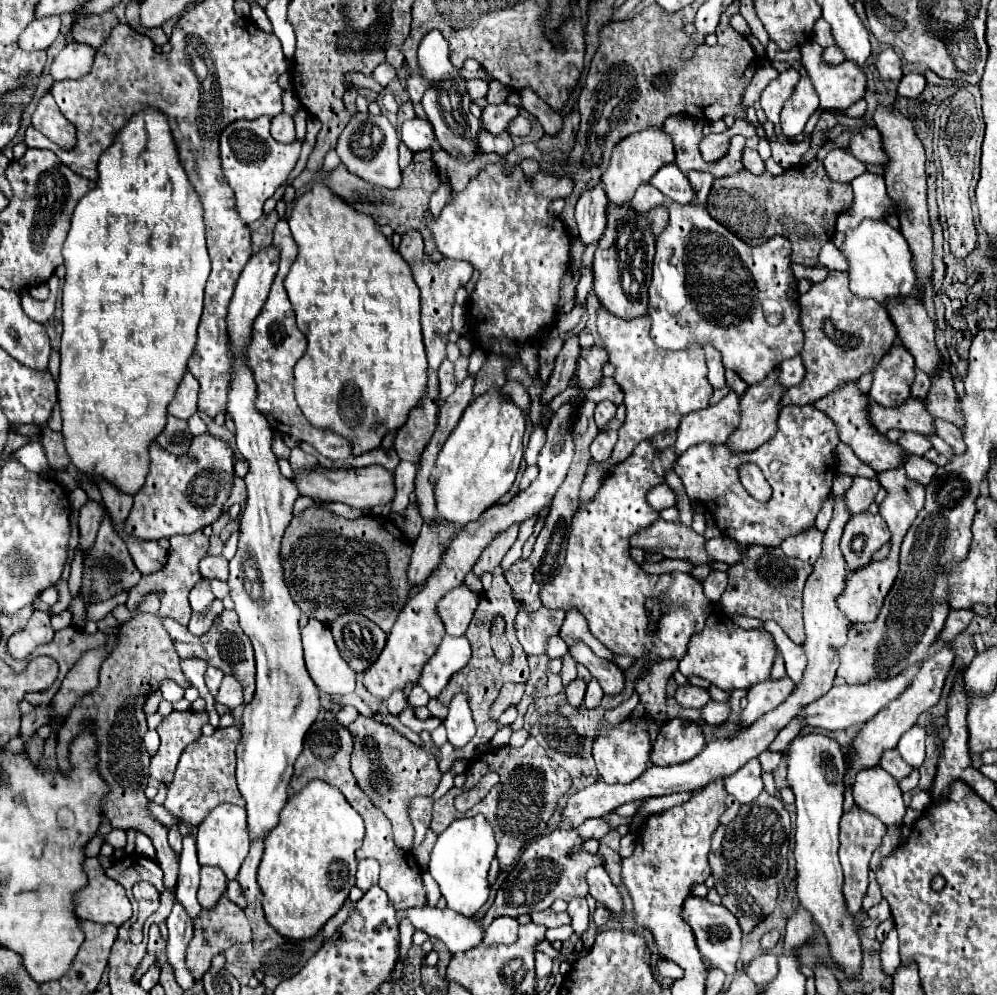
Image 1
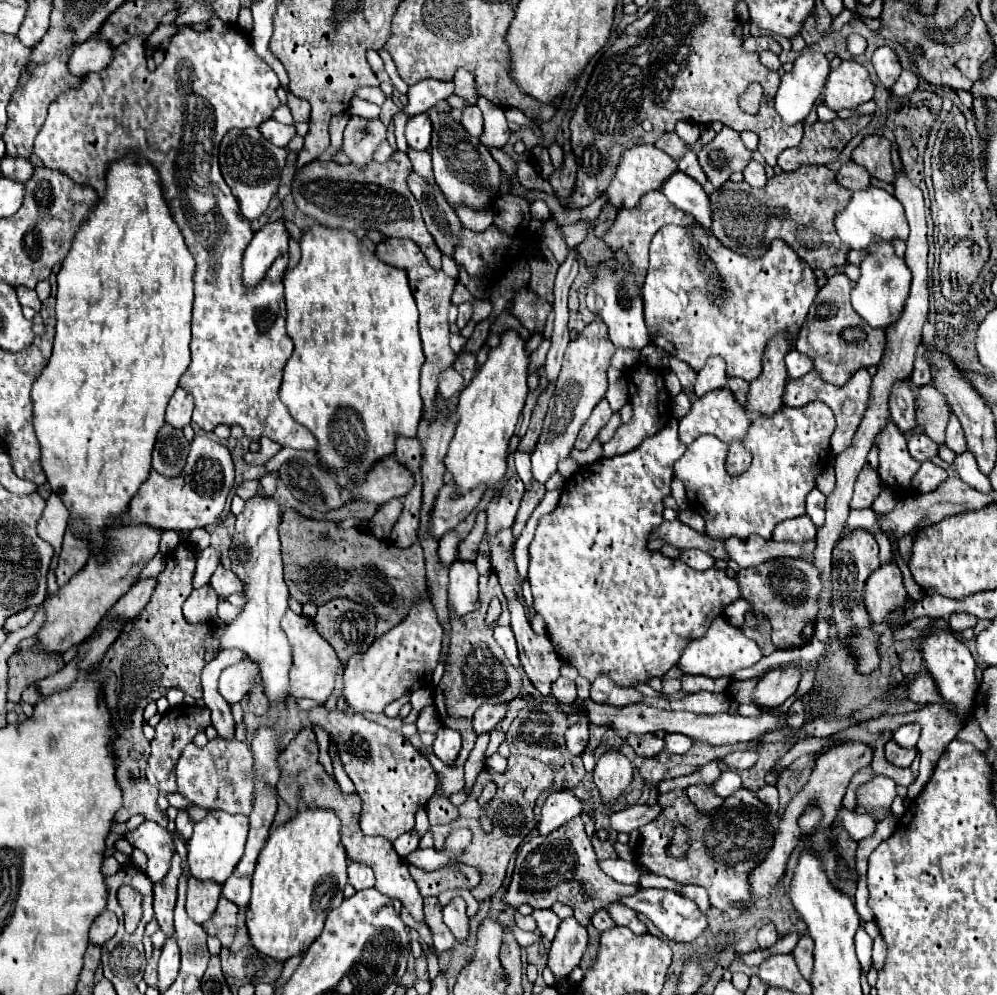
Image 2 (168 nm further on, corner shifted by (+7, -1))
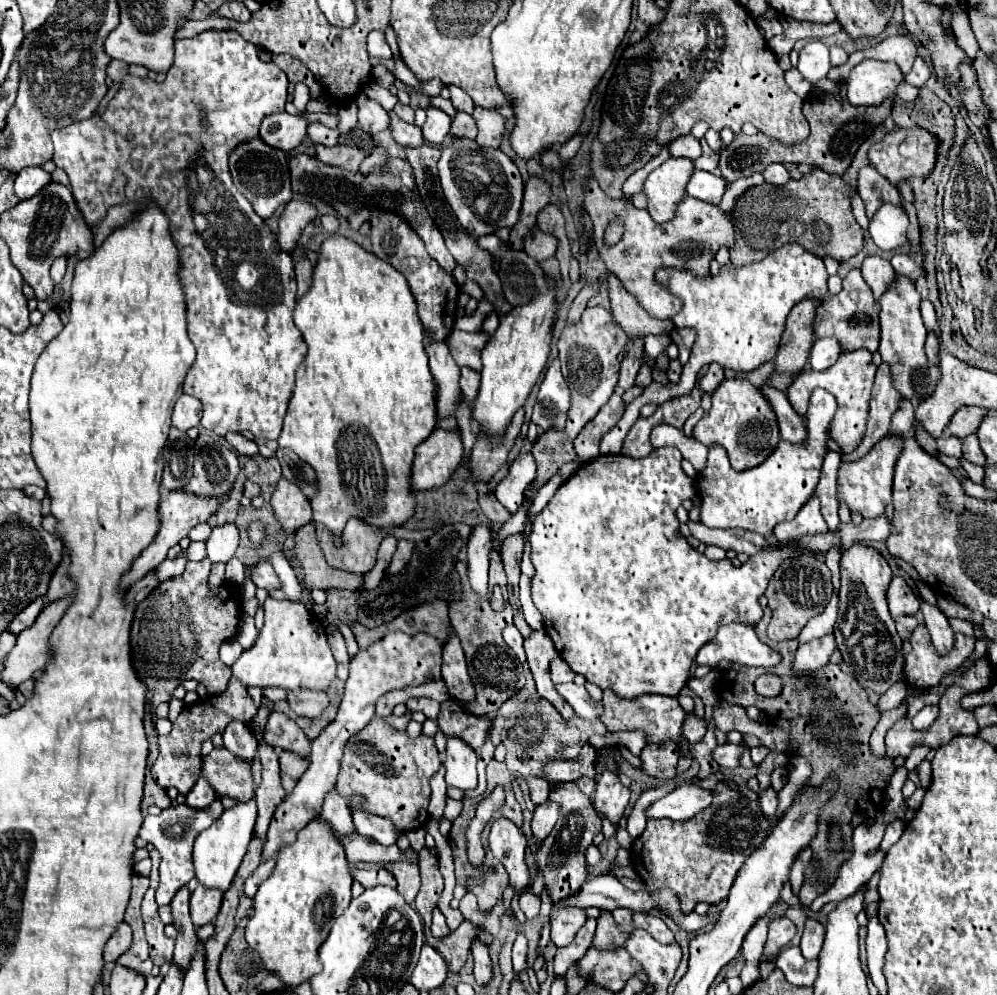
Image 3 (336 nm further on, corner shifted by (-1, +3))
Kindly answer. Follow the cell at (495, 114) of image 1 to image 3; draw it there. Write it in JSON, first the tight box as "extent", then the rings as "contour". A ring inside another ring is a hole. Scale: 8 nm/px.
{"extent":[450,111,478,139],"contour":[[[458,111],[454,121],[452,121],[452,129],[450,129],[450,135],[456,135],[456,137],[468,137],[468,139],[474,139],[478,133],[476,129],[476,119],[470,115],[470,113],[464,113],[464,111]]]}

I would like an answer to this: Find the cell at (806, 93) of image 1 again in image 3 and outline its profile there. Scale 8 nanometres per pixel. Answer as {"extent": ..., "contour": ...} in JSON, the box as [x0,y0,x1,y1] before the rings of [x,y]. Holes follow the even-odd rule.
{"extent":[796,41,832,85],"contour":[[[812,41],[800,51],[800,61],[798,61],[796,69],[802,73],[802,77],[810,85],[816,85],[820,79],[824,79],[828,75],[830,67],[832,65],[830,65],[828,47],[820,41]]]}

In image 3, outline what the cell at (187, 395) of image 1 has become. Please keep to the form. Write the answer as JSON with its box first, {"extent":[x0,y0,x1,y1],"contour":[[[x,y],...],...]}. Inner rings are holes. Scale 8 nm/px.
{"extent":[172,395,202,431],"contour":[[[180,395],[180,399],[174,405],[174,413],[172,413],[172,425],[178,427],[180,431],[188,431],[190,427],[196,427],[200,423],[202,417],[202,405],[200,399],[192,397],[192,395]]]}

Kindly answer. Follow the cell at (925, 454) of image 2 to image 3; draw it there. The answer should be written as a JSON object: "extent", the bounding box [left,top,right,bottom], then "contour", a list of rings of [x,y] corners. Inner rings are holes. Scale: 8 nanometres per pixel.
{"extent":[936,435,962,457],"contour":[[[944,435],[940,439],[936,439],[936,445],[938,445],[938,451],[944,453],[944,455],[950,455],[950,457],[962,457],[962,443],[960,439],[952,437],[952,435]]]}

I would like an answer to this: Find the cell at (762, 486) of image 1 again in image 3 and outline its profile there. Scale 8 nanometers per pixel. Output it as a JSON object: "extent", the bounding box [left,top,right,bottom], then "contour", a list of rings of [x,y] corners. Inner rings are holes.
{"extent":[692,379,780,471],"contour":[[[726,379],[712,393],[712,407],[696,423],[692,437],[704,445],[720,443],[726,447],[730,463],[736,471],[760,465],[780,441],[776,417],[760,393],[760,387],[750,385],[746,379]]]}

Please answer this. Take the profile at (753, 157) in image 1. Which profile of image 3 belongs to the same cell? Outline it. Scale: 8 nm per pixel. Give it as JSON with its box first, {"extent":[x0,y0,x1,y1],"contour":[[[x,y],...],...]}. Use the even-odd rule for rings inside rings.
{"extent":[762,163,790,185],"contour":[[[772,163],[772,165],[768,165],[768,167],[762,171],[762,175],[764,175],[764,181],[766,181],[766,183],[772,183],[772,185],[784,185],[784,183],[790,179],[790,175],[788,175],[788,171],[786,171],[786,167],[784,167],[782,163]]]}

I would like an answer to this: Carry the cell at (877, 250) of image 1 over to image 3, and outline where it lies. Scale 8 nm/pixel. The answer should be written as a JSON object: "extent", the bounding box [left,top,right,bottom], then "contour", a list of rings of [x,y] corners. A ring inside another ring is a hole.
{"extent":[876,273,940,399],"contour":[[[896,273],[894,281],[888,285],[888,289],[876,299],[880,305],[879,324],[882,327],[880,331],[880,349],[878,353],[882,355],[882,361],[892,367],[894,375],[894,387],[906,397],[912,399],[918,395],[920,399],[928,397],[940,377],[938,365],[928,365],[926,355],[924,355],[924,341],[926,341],[926,327],[920,317],[920,293],[916,289],[916,283],[906,277]]]}

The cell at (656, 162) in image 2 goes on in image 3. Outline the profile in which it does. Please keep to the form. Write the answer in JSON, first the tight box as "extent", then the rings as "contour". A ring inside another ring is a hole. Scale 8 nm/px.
{"extent":[644,157,694,223],"contour":[[[670,157],[646,177],[644,195],[648,199],[648,211],[654,221],[664,223],[674,217],[676,203],[686,195],[686,183],[692,171],[694,165],[690,159]]]}

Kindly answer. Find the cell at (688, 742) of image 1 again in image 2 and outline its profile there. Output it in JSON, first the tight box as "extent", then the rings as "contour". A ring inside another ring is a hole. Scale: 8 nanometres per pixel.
{"extent":[664,733,694,753],"contour":[[[668,733],[664,737],[664,741],[666,741],[666,749],[670,753],[686,753],[692,747],[692,743],[694,743],[690,737],[686,737],[682,733]]]}

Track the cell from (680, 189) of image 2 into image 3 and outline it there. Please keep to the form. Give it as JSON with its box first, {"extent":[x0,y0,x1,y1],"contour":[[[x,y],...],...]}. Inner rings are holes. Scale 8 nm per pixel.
{"extent":[686,169,726,205],"contour":[[[698,169],[692,173],[686,187],[686,193],[690,197],[712,203],[712,205],[720,203],[724,191],[726,191],[726,181],[722,177],[716,177],[708,171],[698,171]]]}

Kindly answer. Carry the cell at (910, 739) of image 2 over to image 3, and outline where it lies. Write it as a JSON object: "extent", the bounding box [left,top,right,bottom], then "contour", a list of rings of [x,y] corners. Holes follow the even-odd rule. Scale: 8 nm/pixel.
{"extent":[912,705,938,731],"contour":[[[926,705],[926,707],[912,719],[912,725],[914,725],[918,731],[924,731],[924,729],[928,729],[928,727],[934,723],[936,715],[938,715],[938,707],[936,707],[936,705]]]}

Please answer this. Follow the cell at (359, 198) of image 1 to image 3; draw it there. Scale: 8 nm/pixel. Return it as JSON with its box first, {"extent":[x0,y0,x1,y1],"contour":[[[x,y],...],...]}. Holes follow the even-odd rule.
{"extent":[290,155,456,273],"contour":[[[296,155],[296,157],[290,159],[290,177],[292,177],[292,191],[294,193],[322,199],[322,201],[326,201],[330,207],[334,207],[346,219],[352,213],[358,213],[360,209],[368,209],[370,213],[382,211],[382,213],[396,213],[396,215],[400,215],[422,237],[430,257],[434,261],[438,261],[438,265],[446,273],[454,271],[456,261],[450,255],[450,251],[446,249],[442,233],[436,229],[436,225],[434,225],[432,217],[428,215],[424,203],[420,201],[420,195],[418,195],[416,183],[414,183],[414,175],[412,175],[412,167],[408,165],[406,159],[390,157],[386,163],[378,165],[368,175],[364,175],[360,171],[350,173],[350,171],[340,169],[340,167],[324,165],[322,161],[318,161],[316,157],[310,157],[310,155]]]}

